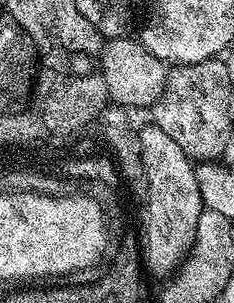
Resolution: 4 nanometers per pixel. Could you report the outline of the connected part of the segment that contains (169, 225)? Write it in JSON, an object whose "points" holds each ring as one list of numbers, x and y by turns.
{"points":[[148,124,138,130,140,164,146,193,144,208,144,232,142,228,142,262,149,271,158,270,168,275,188,253,195,238,198,218,204,209,204,201,198,192,198,182,193,159,189,158,162,128]]}

